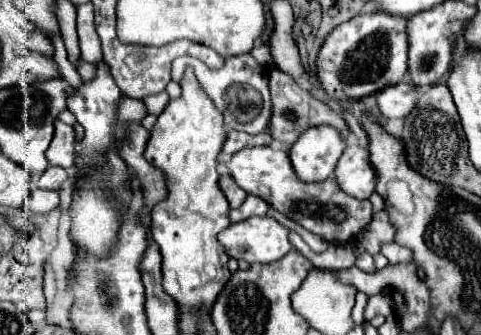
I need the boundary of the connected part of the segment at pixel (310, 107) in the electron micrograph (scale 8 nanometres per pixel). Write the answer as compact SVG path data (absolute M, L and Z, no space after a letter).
M274 68L270 72L270 84L268 86L270 86L270 96L272 96L272 120L270 120L270 126L268 126L268 134L274 140L292 146L310 126L322 126L322 124L328 124L328 126L338 128L344 136L350 134L346 122L342 120L342 116L336 110L332 110L328 104L316 100L310 92L302 90L294 82L294 78L290 74Z

